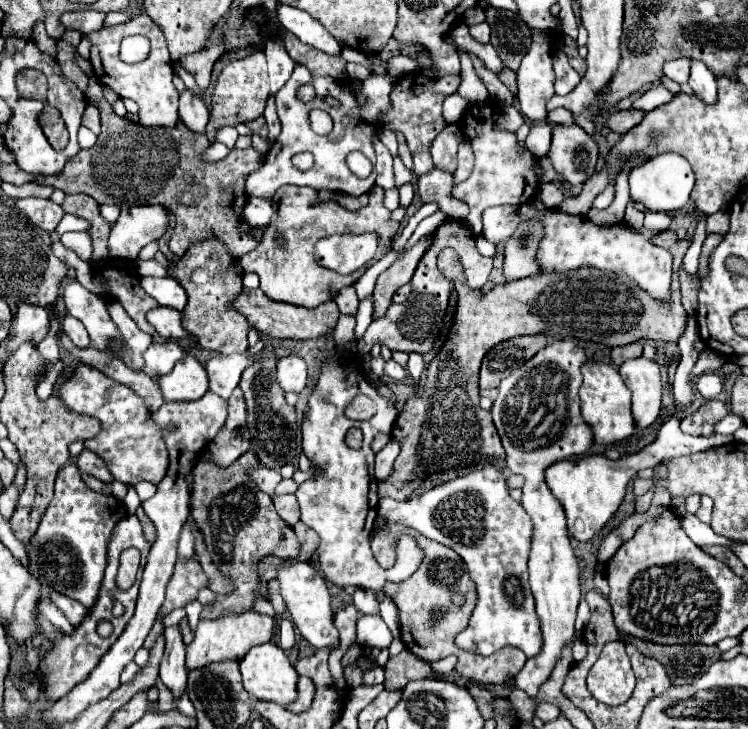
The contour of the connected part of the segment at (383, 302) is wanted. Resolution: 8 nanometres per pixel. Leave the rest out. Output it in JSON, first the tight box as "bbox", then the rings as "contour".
{"bbox":[372,236,430,320],"contour":[[[430,236],[418,240],[402,256],[402,260],[396,260],[384,274],[380,274],[380,278],[378,278],[376,286],[374,286],[374,294],[372,294],[374,296],[374,314],[372,314],[374,320],[378,320],[378,318],[382,318],[386,314],[388,306],[392,304],[394,292],[400,286],[404,286],[404,284],[410,282],[410,278],[412,278],[418,262],[420,262],[420,258],[422,258],[422,254],[426,252],[428,246],[430,246]]]}

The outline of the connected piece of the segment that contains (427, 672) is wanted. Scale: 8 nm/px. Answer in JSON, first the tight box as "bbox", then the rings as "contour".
{"bbox":[384,650,436,692],"contour":[[[402,650],[386,664],[384,688],[390,692],[400,692],[400,688],[416,678],[436,678],[436,674],[430,670],[428,662],[414,656],[410,650]]]}

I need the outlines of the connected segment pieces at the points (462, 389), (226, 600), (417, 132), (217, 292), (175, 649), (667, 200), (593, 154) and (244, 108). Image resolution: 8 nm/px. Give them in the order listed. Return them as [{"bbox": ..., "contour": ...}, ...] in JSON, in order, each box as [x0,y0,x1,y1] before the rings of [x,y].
[{"bbox":[378,230,690,500],"contour":[[[664,230],[654,244],[668,248],[674,256],[672,304],[666,308],[654,304],[654,300],[650,300],[650,296],[646,296],[638,286],[630,284],[630,280],[622,280],[612,272],[606,276],[606,272],[590,266],[564,274],[506,282],[482,294],[482,290],[466,286],[466,274],[458,254],[450,248],[442,250],[438,256],[438,268],[454,284],[458,294],[452,326],[436,358],[426,368],[426,384],[408,396],[398,414],[390,436],[400,442],[400,454],[394,462],[394,474],[386,482],[378,484],[378,494],[394,500],[406,500],[412,498],[412,494],[432,474],[468,468],[482,458],[504,460],[492,416],[478,404],[480,362],[498,342],[526,334],[550,334],[552,340],[584,340],[606,344],[610,348],[642,338],[676,342],[686,328],[686,310],[680,302],[678,268],[690,242],[678,240],[672,230]]]},{"bbox":[192,450,300,618],"contour":[[[248,450],[242,458],[232,462],[228,468],[220,468],[214,462],[202,462],[194,468],[194,486],[192,486],[192,516],[204,534],[204,542],[208,554],[212,556],[212,564],[232,580],[234,590],[230,594],[216,594],[212,604],[204,604],[200,618],[218,618],[222,612],[242,614],[250,608],[250,596],[258,584],[258,574],[254,572],[254,564],[262,556],[278,556],[284,560],[296,558],[300,542],[294,530],[276,514],[272,498],[264,494],[248,470],[260,468],[258,456],[254,450]]]},{"bbox":[382,72,460,176],"contour":[[[410,72],[404,78],[400,78],[396,82],[394,90],[390,92],[390,100],[392,100],[394,108],[382,118],[382,128],[400,130],[406,136],[408,148],[414,156],[412,172],[418,176],[422,176],[434,168],[434,164],[430,160],[430,142],[446,126],[446,122],[442,118],[442,102],[446,96],[450,96],[452,92],[458,90],[458,84],[460,84],[460,76],[446,76],[446,78],[430,80],[428,76],[422,76],[420,72]]]},{"bbox":[172,236,250,354],"contour":[[[210,236],[206,240],[200,240],[198,244],[192,244],[190,250],[180,258],[180,262],[172,268],[172,274],[174,278],[180,282],[180,286],[186,290],[188,294],[188,304],[186,308],[182,310],[182,320],[184,320],[184,326],[186,330],[190,330],[196,338],[198,338],[198,344],[202,348],[208,348],[208,350],[216,350],[220,354],[234,354],[234,352],[246,352],[248,350],[248,342],[246,342],[246,336],[248,336],[248,328],[250,324],[246,322],[246,318],[242,314],[238,314],[232,306],[230,306],[230,300],[232,296],[236,296],[238,292],[242,292],[242,266],[238,262],[238,258],[234,258],[228,250],[226,250],[226,244],[222,244],[222,240],[218,240],[216,236]]]},{"bbox":[160,626,186,698],"contour":[[[180,626],[164,628],[164,658],[160,662],[160,678],[178,698],[186,690],[186,644],[182,640]]]},{"bbox":[630,154,694,212],"contour":[[[666,154],[656,156],[654,160],[648,160],[644,166],[638,166],[630,172],[630,196],[634,202],[644,204],[652,212],[674,212],[686,206],[690,200],[690,192],[694,186],[694,172],[690,164],[678,156],[678,154]]]},{"bbox":[546,124,598,186],"contour":[[[576,124],[550,126],[552,144],[546,158],[570,186],[584,184],[594,174],[598,160],[598,144],[586,130]]]},{"bbox":[206,52,270,142],"contour":[[[254,52],[246,58],[228,62],[216,80],[216,88],[212,94],[210,128],[206,128],[208,140],[214,142],[214,128],[218,128],[218,124],[236,126],[238,122],[250,122],[262,116],[268,94],[270,94],[270,84],[268,84],[268,68],[266,68],[264,52]]]}]

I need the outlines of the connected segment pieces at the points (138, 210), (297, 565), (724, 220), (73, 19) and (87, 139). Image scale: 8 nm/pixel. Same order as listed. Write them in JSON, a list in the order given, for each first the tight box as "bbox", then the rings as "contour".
[{"bbox":[108,204,168,260],"contour":[[[158,204],[124,208],[120,212],[120,218],[112,224],[112,230],[110,230],[110,238],[108,238],[110,258],[116,258],[116,260],[136,260],[138,252],[146,244],[156,242],[166,232],[166,226],[168,226],[168,212],[166,212],[166,208],[162,208]]]},{"bbox":[276,562,340,648],"contour":[[[284,562],[278,566],[278,576],[276,580],[280,582],[280,596],[292,616],[292,622],[300,630],[300,634],[314,646],[314,648],[330,648],[340,646],[338,644],[338,630],[332,624],[334,612],[330,610],[330,592],[326,588],[324,578],[312,568],[308,562]]]},{"bbox":[708,208,730,234],"contour":[[[722,208],[714,216],[708,216],[708,234],[726,234],[728,220],[730,220],[728,208]]]},{"bbox":[60,10,104,32],"contour":[[[82,10],[65,12],[60,16],[60,24],[68,30],[78,30],[78,32],[96,32],[102,28],[104,12],[96,10]]]},{"bbox":[78,126,96,148],"contour":[[[80,126],[80,130],[78,130],[78,144],[80,144],[80,148],[92,148],[94,142],[96,142],[96,134],[90,132],[86,126]]]}]

